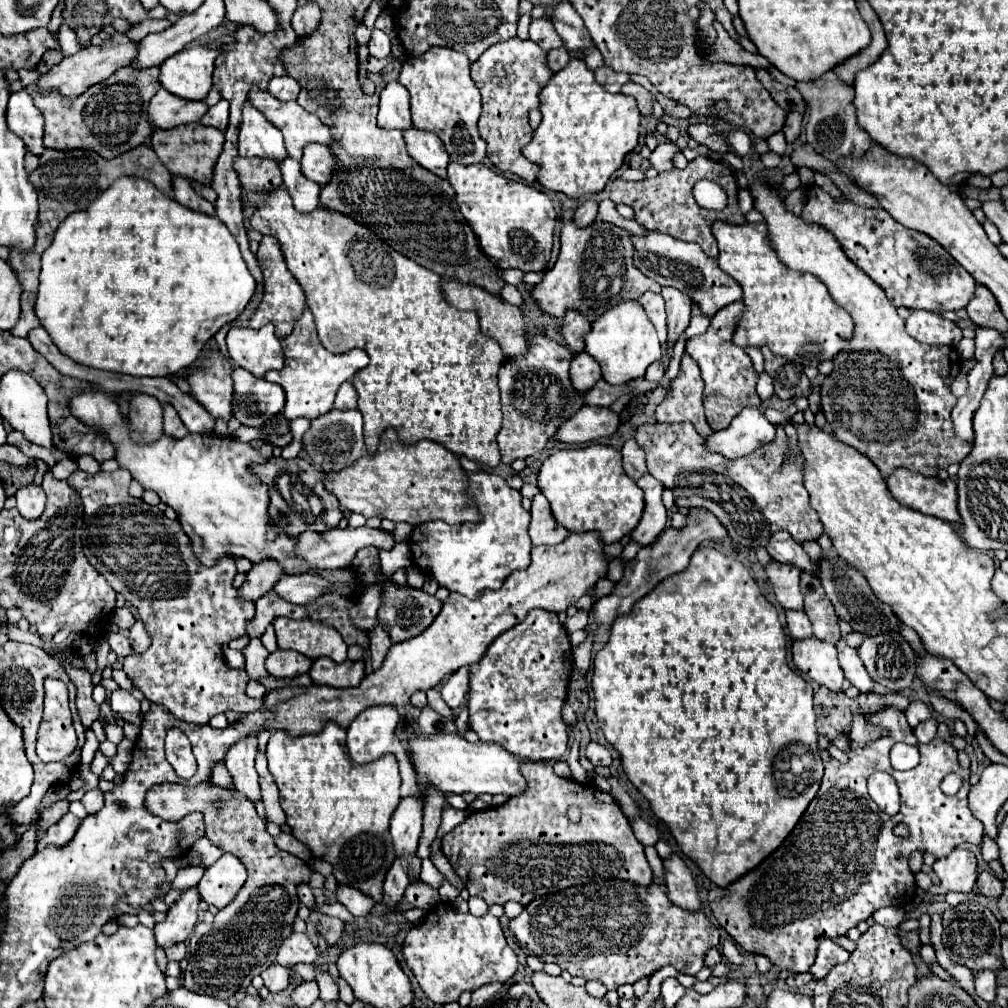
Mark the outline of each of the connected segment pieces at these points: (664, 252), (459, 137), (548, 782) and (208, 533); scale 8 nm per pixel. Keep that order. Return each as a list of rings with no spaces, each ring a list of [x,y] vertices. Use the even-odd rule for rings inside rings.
[[[644,232],[642,236],[638,236],[638,234],[630,234],[630,236],[632,236],[632,244],[634,244],[636,268],[644,276],[656,280],[662,286],[672,286],[680,292],[686,292],[686,296],[698,304],[698,308],[702,310],[704,316],[712,318],[726,304],[742,300],[740,284],[732,276],[722,272],[718,262],[714,258],[706,256],[698,244],[682,242],[682,240],[676,240],[662,232]]]
[[[430,48],[424,52],[418,60],[408,60],[402,64],[400,78],[398,82],[410,92],[410,106],[412,106],[412,122],[418,130],[434,132],[446,146],[448,154],[452,160],[468,166],[468,164],[478,164],[486,156],[486,142],[478,136],[478,118],[480,118],[480,92],[472,84],[470,78],[470,62],[464,54],[450,50],[450,48]]]
[[[524,762],[520,772],[524,772],[526,778],[526,788],[520,792],[520,796],[510,798],[502,806],[472,812],[462,824],[444,836],[442,852],[468,888],[470,896],[478,896],[486,904],[504,906],[508,900],[514,900],[528,906],[534,898],[554,894],[570,886],[588,884],[592,880],[618,878],[632,880],[640,886],[652,884],[652,870],[644,856],[644,846],[636,840],[628,818],[622,814],[620,806],[610,794],[570,778],[560,778],[554,774],[550,764],[542,762]],[[572,804],[582,810],[582,820],[578,824],[572,824],[566,818],[566,810]]]
[[[82,392],[74,396],[72,414],[88,426],[102,428],[112,444],[116,444],[116,460],[130,470],[132,478],[144,488],[154,490],[164,504],[174,508],[182,530],[188,534],[192,550],[204,566],[216,564],[222,556],[248,558],[252,564],[260,560],[276,560],[286,574],[314,572],[300,556],[296,556],[296,538],[284,536],[284,530],[268,518],[268,486],[252,472],[252,464],[264,464],[272,456],[272,446],[254,448],[234,436],[188,434],[182,440],[162,436],[158,442],[138,446],[130,440],[130,426],[124,424],[120,408],[114,400],[100,392]]]

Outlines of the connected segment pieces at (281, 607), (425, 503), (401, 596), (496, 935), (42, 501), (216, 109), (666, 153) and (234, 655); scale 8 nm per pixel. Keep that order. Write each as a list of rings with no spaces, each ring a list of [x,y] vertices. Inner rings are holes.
[[[268,592],[266,596],[262,596],[260,600],[256,600],[256,614],[254,618],[248,622],[246,634],[250,638],[262,638],[262,634],[266,632],[266,628],[278,618],[278,616],[286,616],[292,620],[300,620],[306,616],[306,608],[304,606],[296,606],[290,604],[286,600],[282,600],[280,596],[276,596],[274,592]]]
[[[386,430],[382,434],[380,446],[372,458],[362,456],[354,466],[348,466],[338,474],[326,474],[324,484],[326,490],[338,498],[342,510],[350,510],[366,518],[378,516],[392,522],[408,522],[412,526],[432,520],[444,520],[446,524],[480,520],[480,512],[476,512],[476,508],[472,508],[472,500],[468,500],[468,476],[464,476],[464,468],[460,466],[458,458],[432,440],[420,440],[412,446],[402,446],[394,430]]]
[[[384,582],[382,586],[384,592],[378,620],[382,622],[394,644],[424,632],[442,608],[442,602],[436,596],[426,594],[424,590],[414,590],[408,586],[398,588],[390,582]]]
[[[440,904],[428,912],[426,918],[406,934],[402,956],[424,994],[436,1004],[456,1002],[462,992],[476,990],[490,982],[506,982],[518,968],[516,954],[506,944],[498,918],[492,914],[482,918],[460,914],[448,904]]]
[[[28,484],[28,486],[20,488],[16,492],[16,500],[18,500],[16,508],[26,520],[40,518],[44,508],[46,508],[46,494],[40,486],[34,486],[34,484]]]
[[[220,100],[216,106],[212,106],[200,118],[200,124],[212,126],[212,128],[218,128],[218,130],[226,130],[226,126],[228,126],[228,104],[226,104],[226,100]]]
[[[662,142],[656,146],[656,150],[650,156],[650,164],[652,168],[656,168],[658,172],[670,172],[674,170],[674,156],[678,154],[678,146],[674,142]]]
[[[224,650],[224,658],[226,658],[226,662],[228,662],[228,666],[232,666],[232,668],[244,668],[244,656],[242,656],[242,652],[240,650]]]

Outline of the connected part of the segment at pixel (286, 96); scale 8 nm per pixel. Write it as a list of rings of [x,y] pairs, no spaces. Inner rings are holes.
[[[278,76],[278,78],[272,78],[272,80],[270,80],[268,92],[270,92],[274,98],[278,98],[278,100],[288,102],[288,100],[296,100],[296,96],[298,96],[298,92],[300,92],[300,86],[298,86],[298,82],[296,82],[294,78],[290,78],[290,76]]]

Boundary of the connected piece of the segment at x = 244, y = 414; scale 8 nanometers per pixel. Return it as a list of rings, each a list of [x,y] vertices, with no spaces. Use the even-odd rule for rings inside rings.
[[[234,368],[234,418],[242,426],[262,428],[284,408],[284,392],[278,384],[252,376],[248,370]]]

